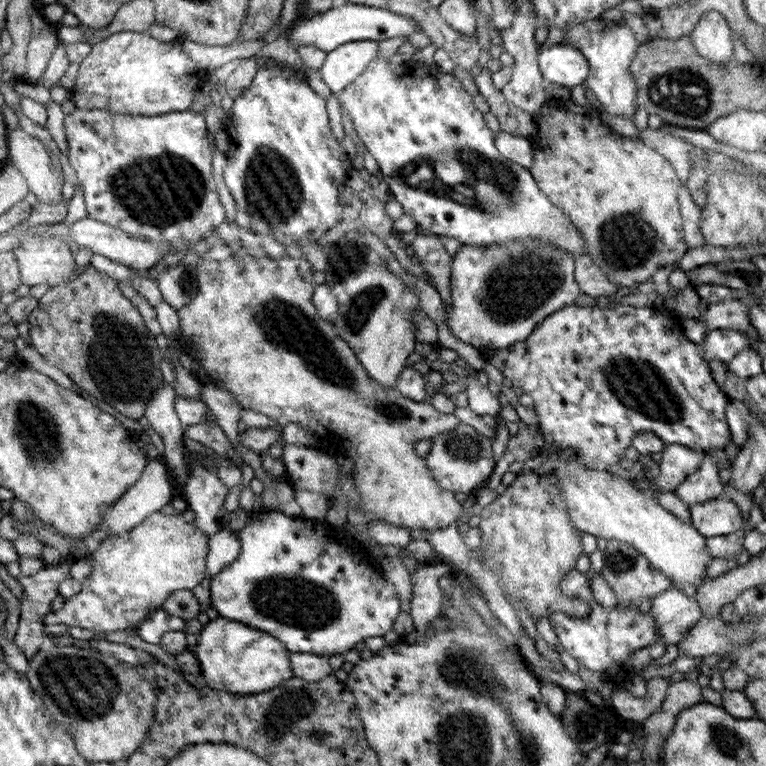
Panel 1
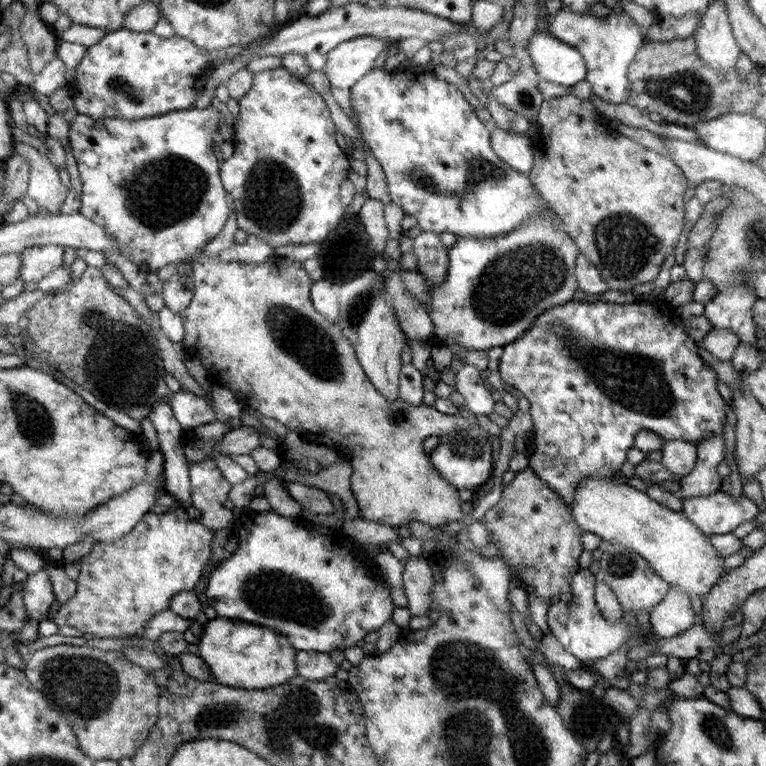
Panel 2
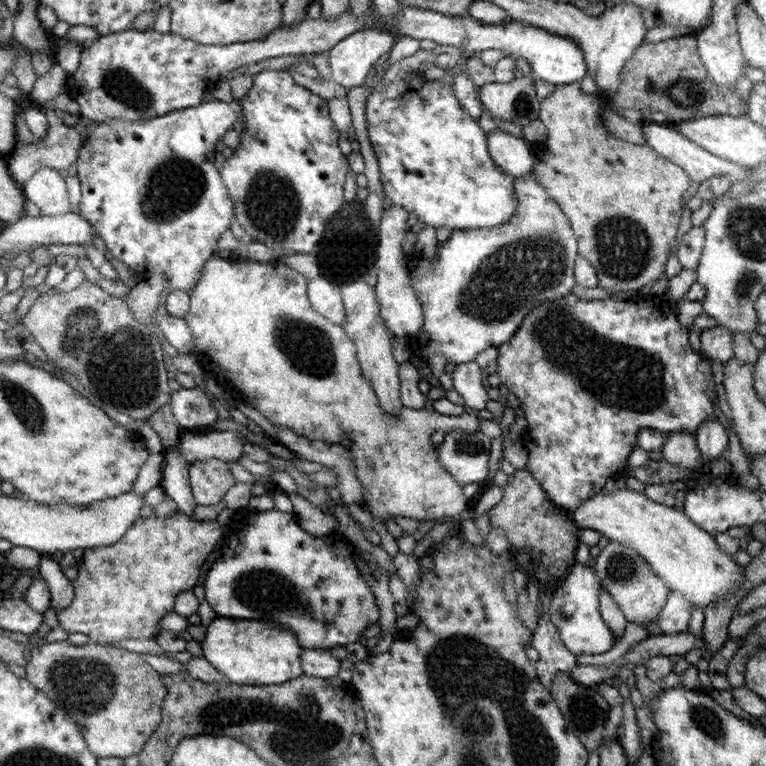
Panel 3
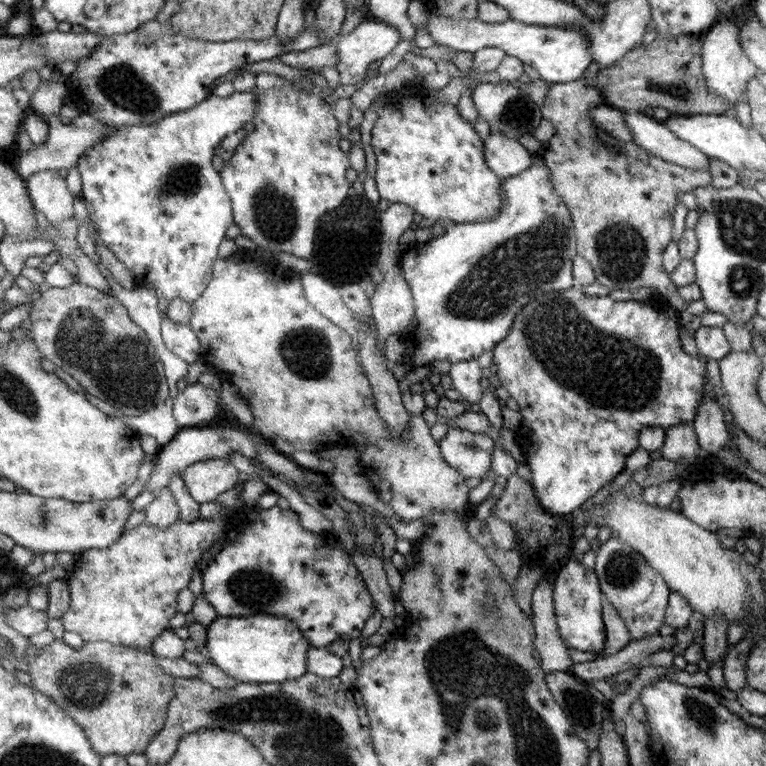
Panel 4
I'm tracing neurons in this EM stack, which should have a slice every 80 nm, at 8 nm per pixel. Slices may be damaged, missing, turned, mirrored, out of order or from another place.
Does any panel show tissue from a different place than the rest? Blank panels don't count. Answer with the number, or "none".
none

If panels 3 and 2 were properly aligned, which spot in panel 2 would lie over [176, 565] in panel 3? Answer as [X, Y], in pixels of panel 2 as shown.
[176, 565]

